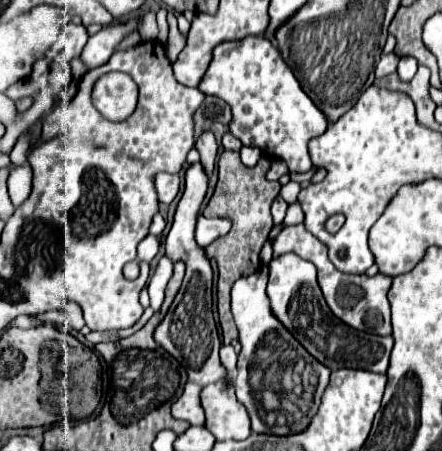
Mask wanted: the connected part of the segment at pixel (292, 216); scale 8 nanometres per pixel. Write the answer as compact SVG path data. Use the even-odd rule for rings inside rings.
M297 202L293 206L287 208L287 216L283 220L283 226L289 226L289 224L297 224L297 222L303 222L303 214L301 214L301 208L297 206Z

